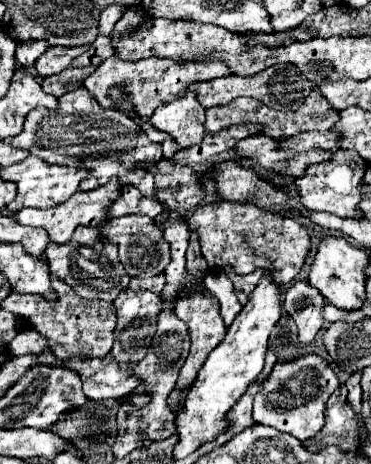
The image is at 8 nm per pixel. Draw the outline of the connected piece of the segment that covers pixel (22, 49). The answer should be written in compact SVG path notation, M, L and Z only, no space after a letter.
M33 40L33 42L23 42L17 46L17 58L19 64L25 68L31 68L35 62L35 56L45 54L45 50L49 50L49 42L41 42L41 40Z

